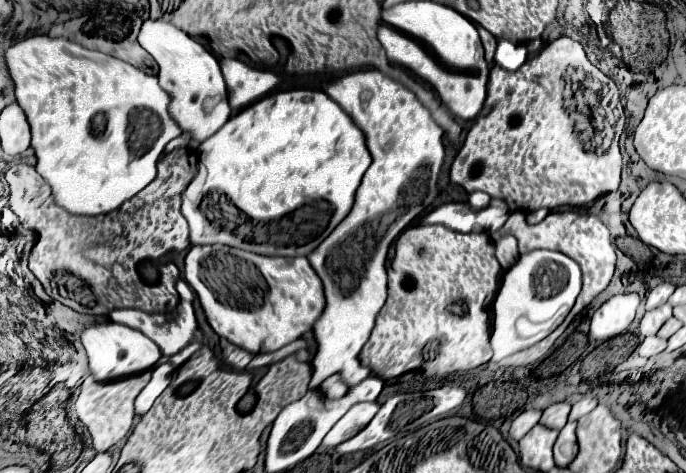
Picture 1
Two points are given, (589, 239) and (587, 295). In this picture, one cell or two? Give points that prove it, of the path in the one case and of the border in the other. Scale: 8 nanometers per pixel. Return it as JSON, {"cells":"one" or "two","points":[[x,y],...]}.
{"cells":"one","points":[[594,287]]}

